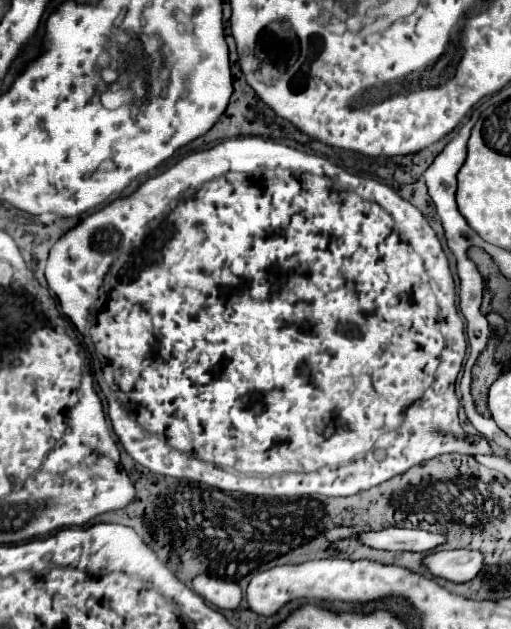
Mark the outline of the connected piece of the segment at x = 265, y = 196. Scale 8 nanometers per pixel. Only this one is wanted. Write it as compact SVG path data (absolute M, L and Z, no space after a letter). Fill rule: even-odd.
M262 136L223 140L210 150L190 154L188 158L181 160L183 157L179 156L177 159L166 162L164 165L168 167L165 169L163 166L162 174L148 178L132 196L114 200L106 208L94 212L76 228L66 232L50 250L48 264L46 264L48 286L58 296L62 312L74 322L74 326L83 337L86 350L88 348L91 354L93 376L108 402L107 416L112 420L112 428L120 444L124 446L124 450L138 464L146 466L150 472L176 476L184 480L196 480L212 488L216 486L224 492L250 492L264 499L279 499L304 498L304 496L316 496L316 494L326 497L354 496L440 454L452 454L452 452L468 454L468 456L492 454L488 444L470 446L470 438L466 440L466 432L462 430L458 420L460 402L456 398L454 384L466 356L464 322L454 304L457 292L454 290L454 278L450 274L446 254L442 252L434 230L430 228L430 224L426 222L426 218L416 206L400 198L390 186L380 184L378 180L360 178L344 172L342 168L332 164L338 162L332 162L324 155L304 154ZM118 254L122 254L120 260L116 260ZM348 284L354 286L356 296L350 292ZM338 393L349 396L350 400L346 402L346 406L338 406ZM330 406L338 406L338 410L330 414ZM326 422L334 422L336 428L326 430Z

